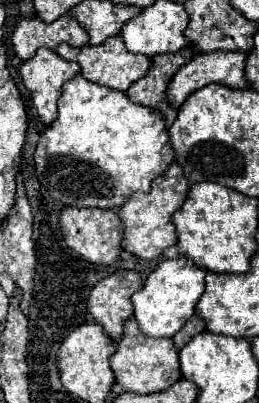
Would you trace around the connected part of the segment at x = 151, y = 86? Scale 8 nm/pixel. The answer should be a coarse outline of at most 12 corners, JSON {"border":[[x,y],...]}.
{"border":[[191,47],[153,57],[149,73],[125,91],[133,103],[159,109],[167,123],[177,111],[165,89],[173,73],[191,61]]}

